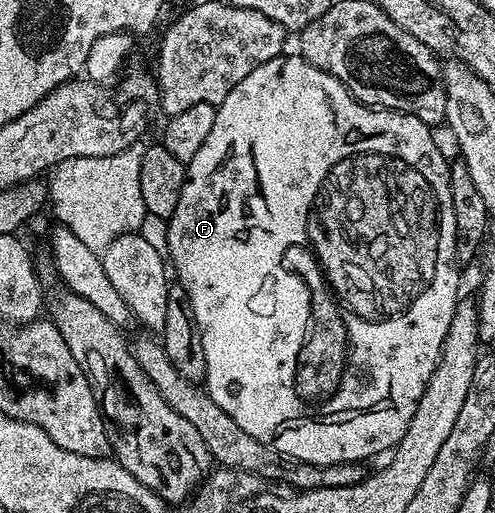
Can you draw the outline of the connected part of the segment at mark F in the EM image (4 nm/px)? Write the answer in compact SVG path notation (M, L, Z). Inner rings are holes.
M282 54L263 62L263 66L251 70L251 74L247 74L247 78L243 78L243 82L239 82L235 86L235 90L231 90L231 94L227 94L227 98L223 98L223 102L216 105L216 110L215 126L211 126L211 134L207 134L207 142L203 142L203 146L199 146L198 152L195 153L195 158L191 158L187 162L185 185L179 194L179 206L175 206L175 210L170 214L167 221L169 229L165 232L165 240L169 243L167 256L171 261L171 268L175 276L175 271L177 271L176 279L186 290L192 322L199 333L203 354L206 356L203 384L209 397L217 406L227 410L227 414L231 414L233 421L239 425L239 430L247 430L247 434L251 434L251 438L259 438L259 442L279 450L282 456L299 458L303 462L355 464L369 462L372 456L377 456L380 452L387 451L386 453L388 453L390 450L396 449L403 434L407 434L407 426L411 426L411 420L415 418L415 410L423 398L425 387L431 382L431 376L435 374L447 332L451 330L451 320L455 318L455 310L463 296L461 293L461 268L457 265L459 233L456 228L456 214L452 205L451 186L449 185L450 161L445 160L444 154L441 153L441 148L437 145L436 138L433 137L434 129L419 118L408 116L406 112L390 112L376 106L361 104L356 98L350 96L349 91L331 74L311 66L311 62L307 62L300 54L293 54L293 56Z

